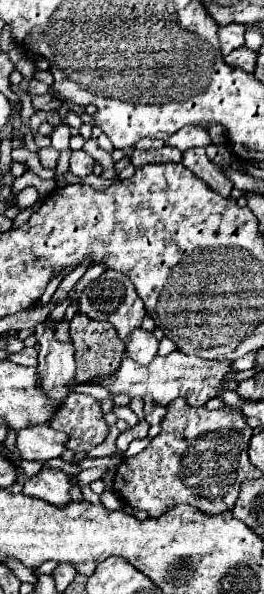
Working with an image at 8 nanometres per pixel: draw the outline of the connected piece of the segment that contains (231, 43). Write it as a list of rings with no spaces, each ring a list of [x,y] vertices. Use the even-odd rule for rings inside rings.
[[[230,24],[230,26],[224,26],[218,30],[220,50],[224,56],[230,54],[232,50],[244,46],[244,32],[246,32],[246,26],[240,26],[240,24]]]

